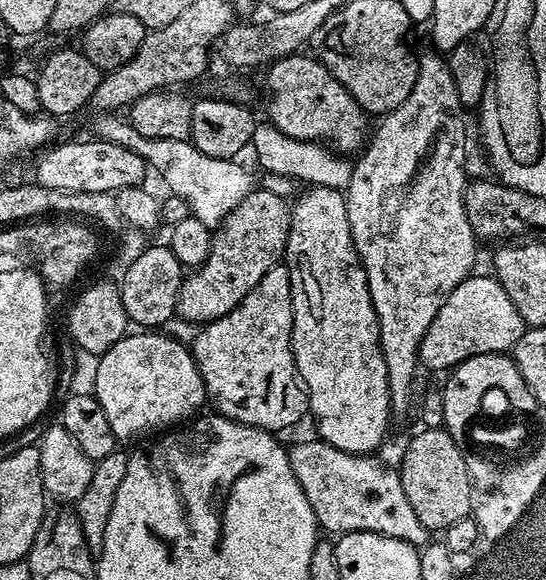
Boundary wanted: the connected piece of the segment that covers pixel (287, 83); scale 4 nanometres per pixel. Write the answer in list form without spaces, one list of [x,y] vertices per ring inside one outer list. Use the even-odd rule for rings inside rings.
[[[296,53],[283,56],[268,65],[265,71],[267,72],[265,87],[269,90],[268,122],[289,138],[295,138],[301,142],[324,141],[331,145],[334,152],[345,157],[351,156],[352,151],[354,153],[360,152],[367,143],[367,131],[365,135],[366,112],[362,111],[361,106],[355,101],[355,97],[351,97],[351,93],[347,93],[345,86],[321,64],[320,59],[316,57],[308,59],[303,54]]]

